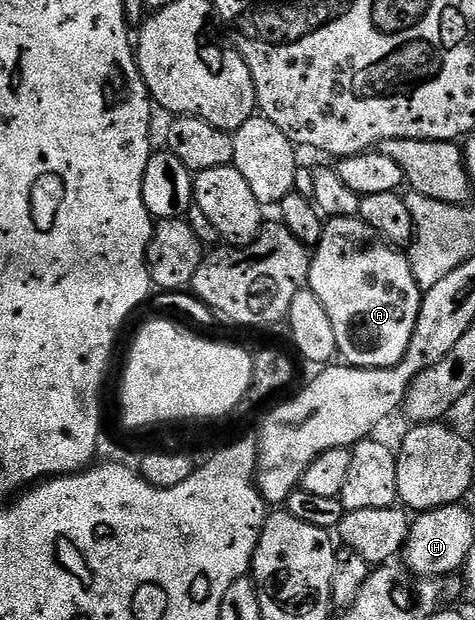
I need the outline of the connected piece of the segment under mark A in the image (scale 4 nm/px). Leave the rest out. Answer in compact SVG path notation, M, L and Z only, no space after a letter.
M334 216L325 220L325 229L321 235L321 241L315 245L311 252L308 291L315 293L319 302L323 302L323 310L327 310L327 318L331 318L331 326L335 329L335 342L340 359L351 368L394 368L400 364L407 354L407 346L411 346L411 334L415 334L415 326L421 309L422 285L418 284L415 274L409 265L409 257L400 248L387 243L371 226L367 226L357 216Z

